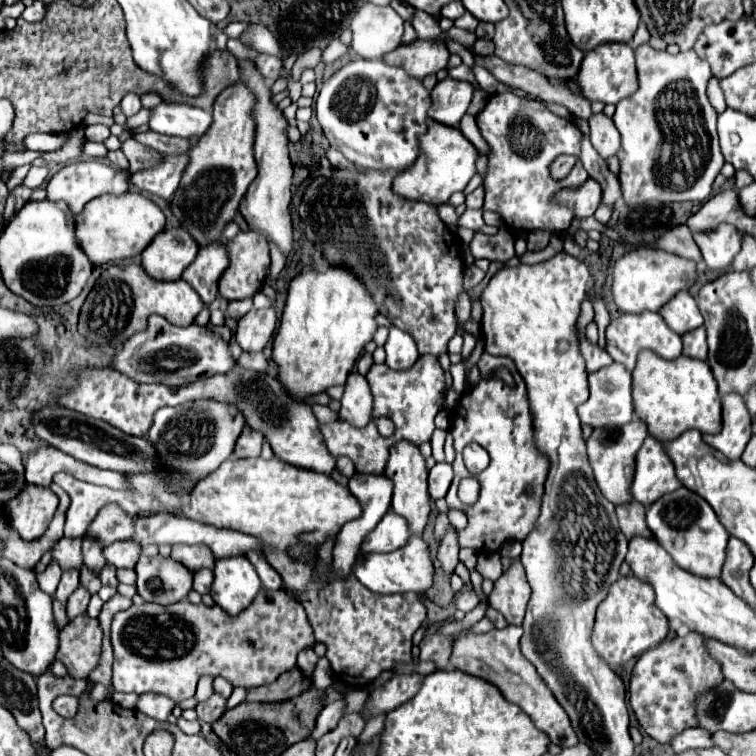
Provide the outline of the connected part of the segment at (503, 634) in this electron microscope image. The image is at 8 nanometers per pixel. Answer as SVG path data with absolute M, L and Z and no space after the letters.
M506 626L504 630L490 630L488 634L460 634L460 638L454 642L454 652L452 652L452 666L456 666L462 672L468 672L472 676L480 676L488 680L490 684L498 686L504 694L506 700L512 704L520 706L528 716L532 716L534 724L546 732L554 744L566 748L566 746L576 746L580 740L566 716L562 712L560 704L554 700L550 688L542 684L542 678L538 672L534 672L534 666L522 656L520 652L520 636L522 628L520 626Z

